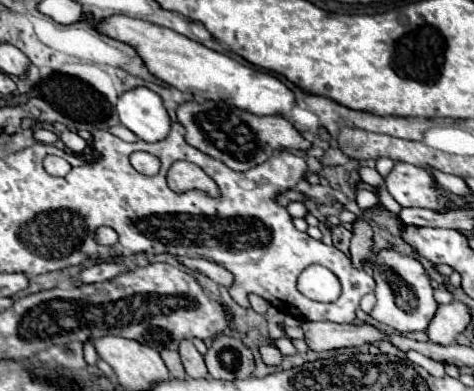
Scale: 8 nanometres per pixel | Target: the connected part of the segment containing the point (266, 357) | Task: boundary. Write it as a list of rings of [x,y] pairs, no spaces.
[[[262,345],[259,354],[261,354],[261,360],[263,360],[267,366],[279,366],[279,364],[283,362],[281,352],[273,345]]]

